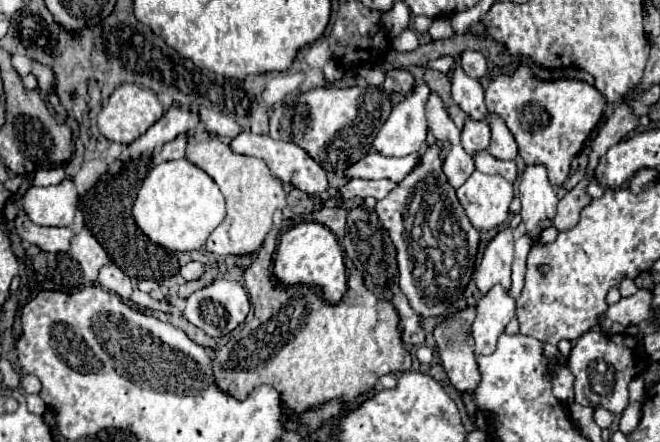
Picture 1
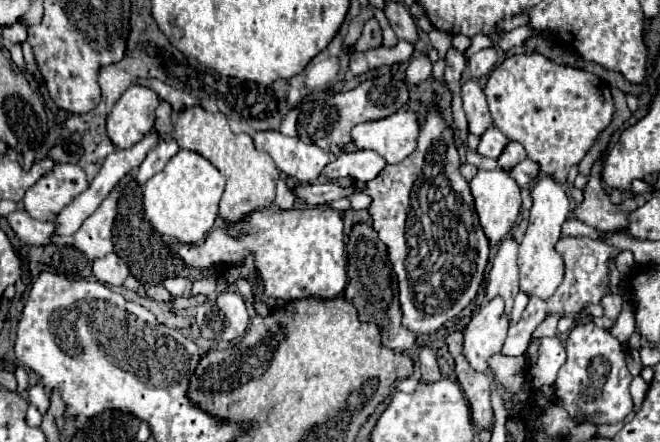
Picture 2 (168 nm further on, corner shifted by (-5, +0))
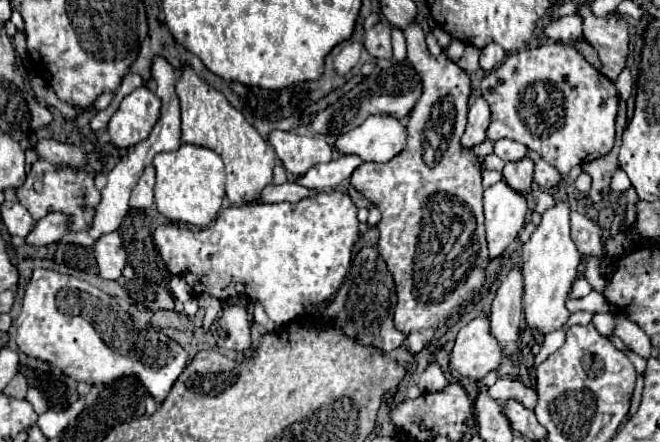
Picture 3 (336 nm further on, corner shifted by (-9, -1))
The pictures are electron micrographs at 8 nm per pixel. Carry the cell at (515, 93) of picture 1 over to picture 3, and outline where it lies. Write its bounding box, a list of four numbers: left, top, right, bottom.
[481,43,617,175]

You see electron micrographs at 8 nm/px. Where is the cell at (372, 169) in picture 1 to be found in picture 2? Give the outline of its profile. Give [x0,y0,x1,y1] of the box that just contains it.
[323,150,385,182]

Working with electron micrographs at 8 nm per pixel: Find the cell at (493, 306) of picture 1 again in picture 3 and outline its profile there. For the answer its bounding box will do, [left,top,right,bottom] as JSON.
[451,317,503,381]

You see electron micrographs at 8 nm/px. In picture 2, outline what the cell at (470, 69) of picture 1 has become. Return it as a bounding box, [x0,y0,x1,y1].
[467,48,497,78]

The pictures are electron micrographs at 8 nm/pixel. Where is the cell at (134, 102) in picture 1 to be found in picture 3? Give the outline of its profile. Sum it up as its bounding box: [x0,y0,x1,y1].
[107,85,161,149]

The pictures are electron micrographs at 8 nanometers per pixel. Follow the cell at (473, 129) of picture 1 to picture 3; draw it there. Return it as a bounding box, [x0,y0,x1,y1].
[495,139,529,161]

